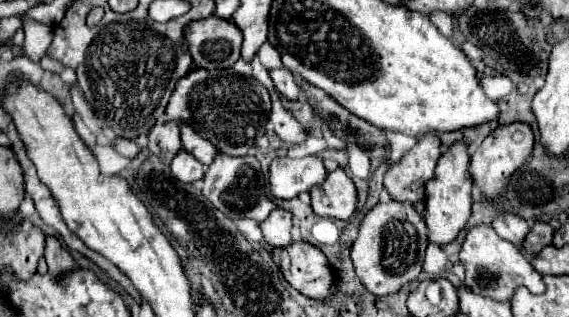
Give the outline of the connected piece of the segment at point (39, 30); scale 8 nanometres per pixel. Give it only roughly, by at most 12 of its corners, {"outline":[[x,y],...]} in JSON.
{"outline":[[25,17],[25,53],[39,63],[53,29]]}

